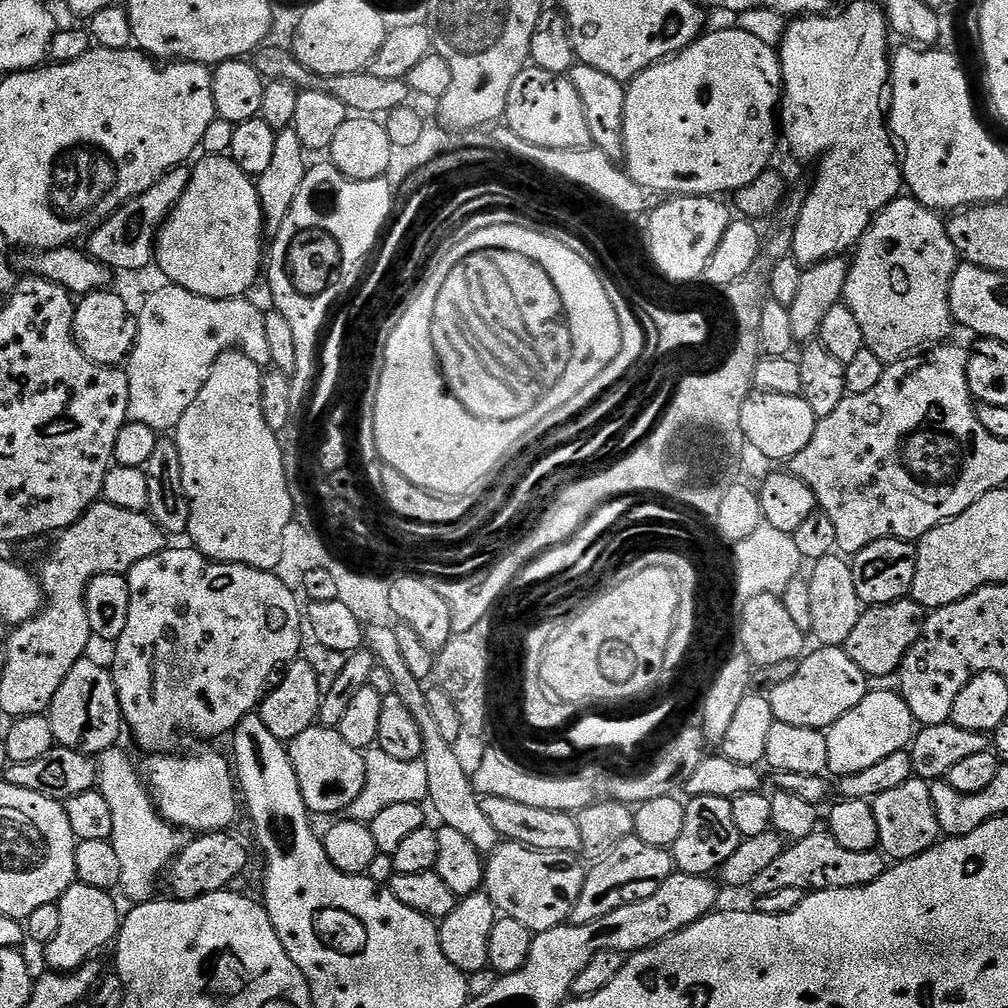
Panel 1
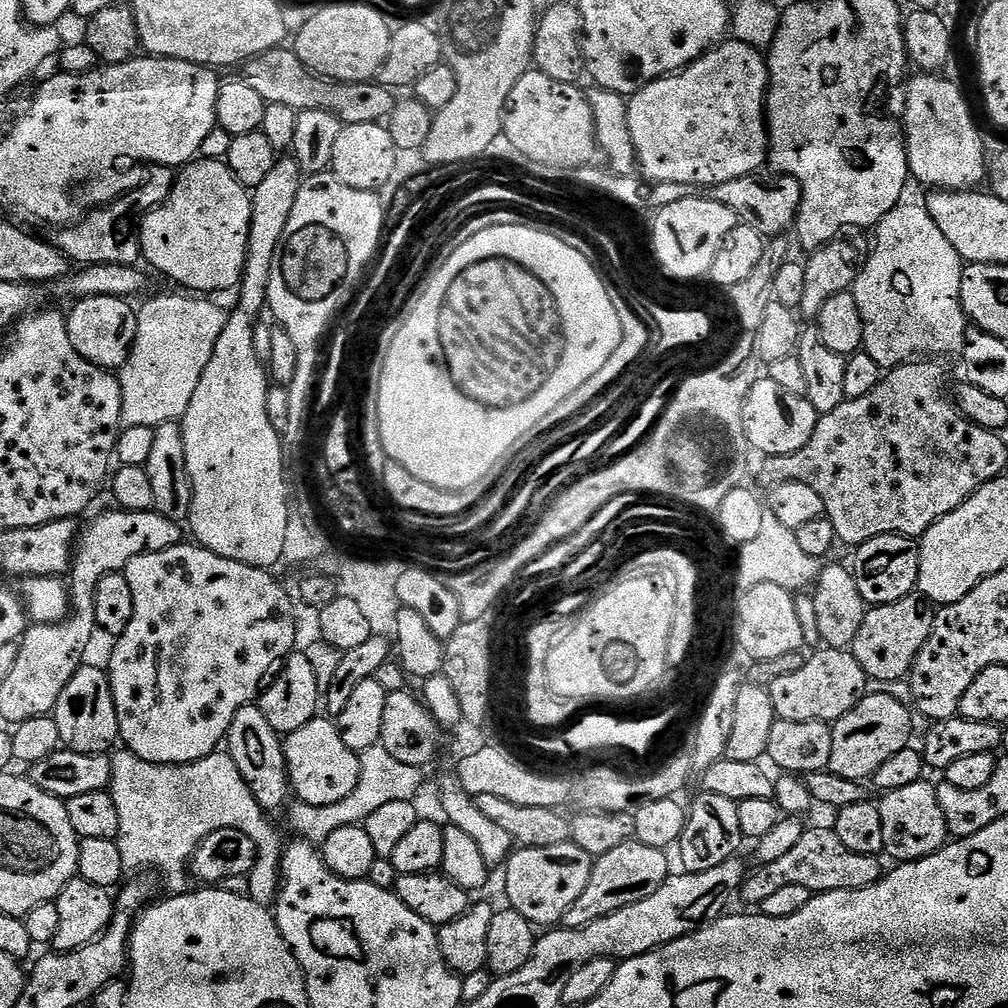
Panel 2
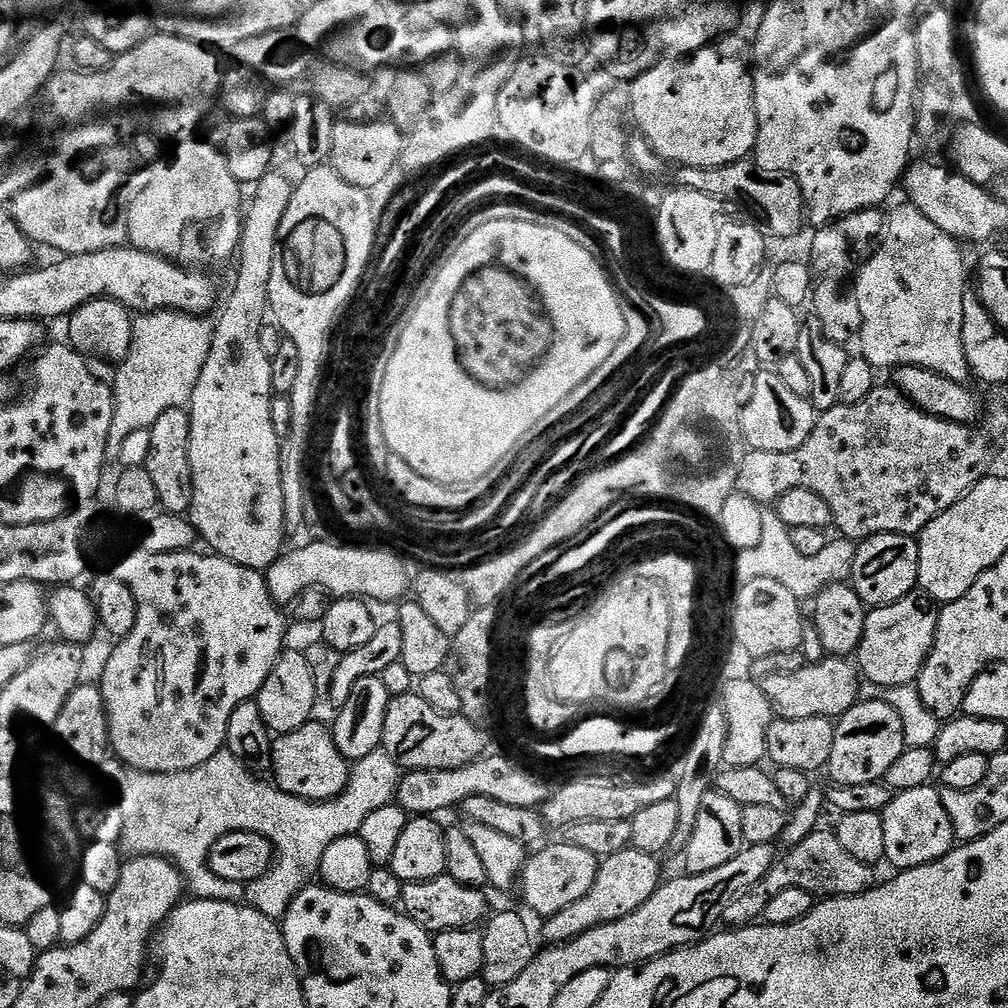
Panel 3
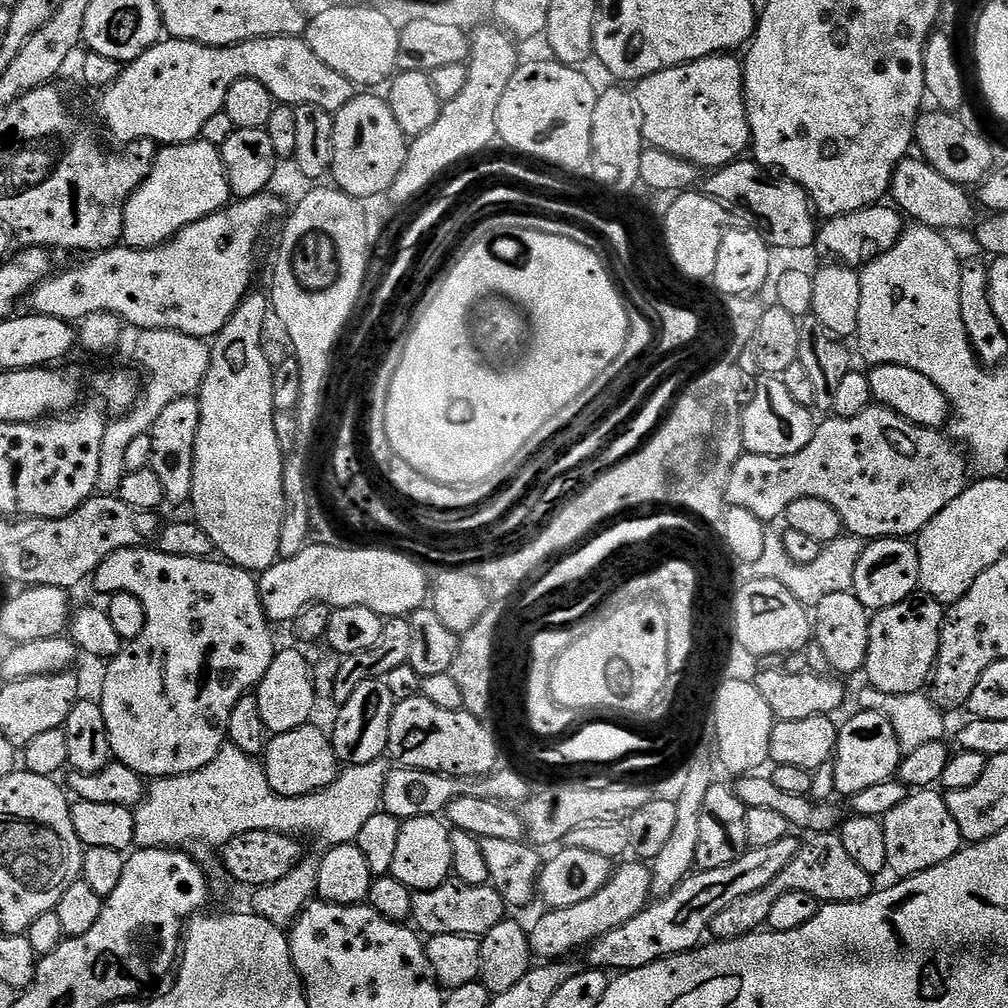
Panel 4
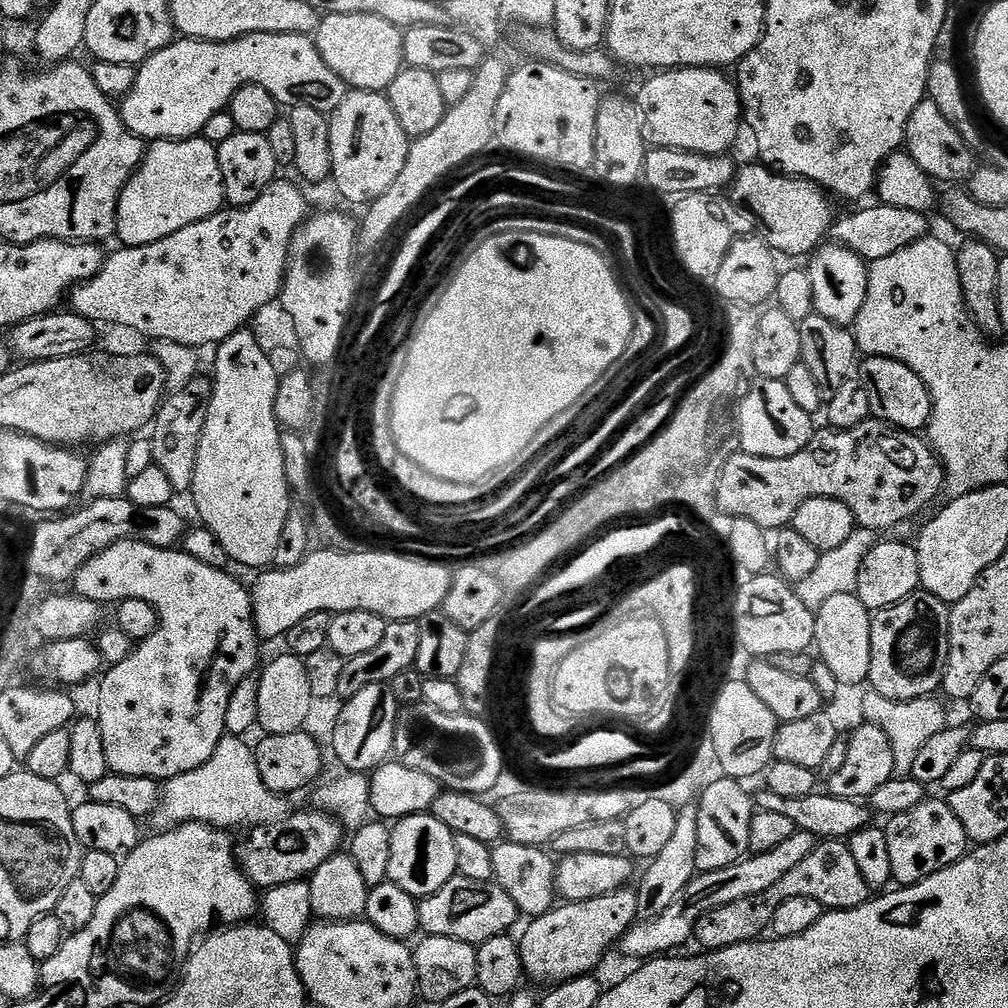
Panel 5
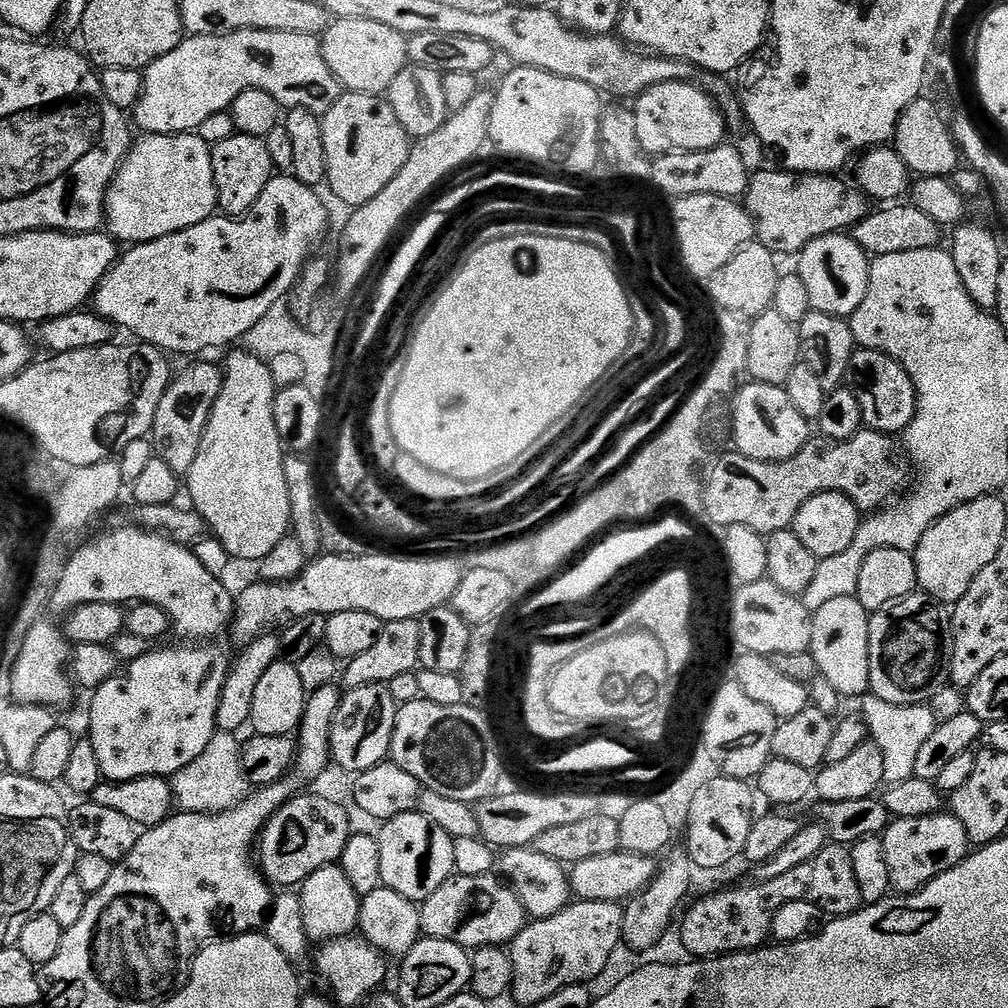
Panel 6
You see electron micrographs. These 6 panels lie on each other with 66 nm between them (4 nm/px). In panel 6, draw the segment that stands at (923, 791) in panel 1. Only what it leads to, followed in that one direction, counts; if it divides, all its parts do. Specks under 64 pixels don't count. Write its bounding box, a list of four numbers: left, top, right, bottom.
[882,810,970,894]

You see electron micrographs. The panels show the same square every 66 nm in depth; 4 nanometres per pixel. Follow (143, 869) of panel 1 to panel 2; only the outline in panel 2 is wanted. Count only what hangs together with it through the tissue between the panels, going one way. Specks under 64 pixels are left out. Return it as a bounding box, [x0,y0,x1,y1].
[110,750,282,905]

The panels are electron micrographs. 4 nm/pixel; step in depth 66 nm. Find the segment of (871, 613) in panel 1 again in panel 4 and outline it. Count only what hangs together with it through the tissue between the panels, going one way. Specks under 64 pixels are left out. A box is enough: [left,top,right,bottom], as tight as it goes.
[863,598,945,696]

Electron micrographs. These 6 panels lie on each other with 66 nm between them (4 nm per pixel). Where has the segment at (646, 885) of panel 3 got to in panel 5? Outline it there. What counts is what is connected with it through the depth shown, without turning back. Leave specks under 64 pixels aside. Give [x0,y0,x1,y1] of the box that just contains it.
[518,886,637,986]

